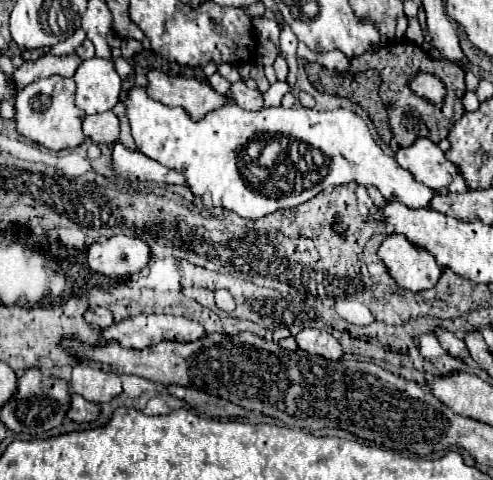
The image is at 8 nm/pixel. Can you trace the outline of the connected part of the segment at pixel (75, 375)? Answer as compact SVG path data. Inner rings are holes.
M82 362L72 368L70 390L88 402L110 402L122 394L122 382L116 372L94 362Z

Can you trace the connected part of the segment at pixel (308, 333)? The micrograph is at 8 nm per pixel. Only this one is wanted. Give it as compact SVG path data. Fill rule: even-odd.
M304 328L296 336L296 342L302 350L306 350L310 354L324 356L328 360L340 360L344 356L342 344L334 336L330 336L324 330L318 330L318 328Z

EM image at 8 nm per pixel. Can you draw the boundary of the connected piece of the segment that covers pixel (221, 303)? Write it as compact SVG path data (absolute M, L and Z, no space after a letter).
M216 290L216 306L218 308L222 308L224 312L232 312L234 310L234 298L232 298L232 294L228 292L228 290Z

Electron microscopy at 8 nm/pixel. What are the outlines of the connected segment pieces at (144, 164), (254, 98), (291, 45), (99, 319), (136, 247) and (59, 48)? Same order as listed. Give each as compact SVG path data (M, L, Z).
M120 140L112 146L112 162L118 176L126 180L150 180L158 184L186 184L182 172L174 172L140 152L130 152L120 144Z
M242 80L232 84L232 100L244 110L262 110L264 108L262 92L258 88L250 90Z
M284 26L284 30L280 32L280 46L278 52L286 58L289 67L289 73L286 82L294 87L298 76L298 63L297 63L297 46L298 38L290 32L288 26Z
M90 308L86 312L86 322L92 326L100 326L100 328L108 328L110 324L114 324L114 316L108 308Z
M112 236L100 244L92 244L86 254L86 266L110 278L136 274L148 262L150 246L140 236Z
M78 28L68 40L64 40L62 44L52 46L52 48L50 48L50 54L60 54L60 56L64 56L64 54L72 54L72 52L82 44L84 38L86 38L86 32L84 32L82 28Z

